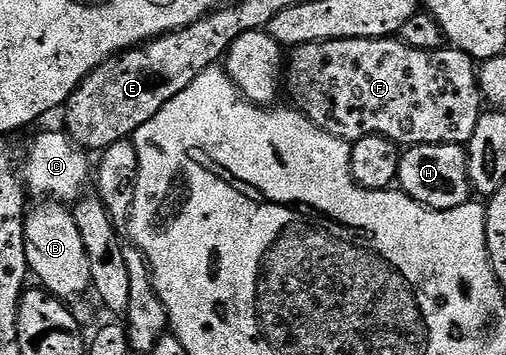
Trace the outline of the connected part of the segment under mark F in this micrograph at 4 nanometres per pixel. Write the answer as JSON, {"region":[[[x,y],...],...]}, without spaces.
{"region":[[[383,36],[380,40],[373,38],[341,38],[329,42],[309,42],[298,44],[296,48],[290,49],[285,60],[285,92],[291,95],[290,103],[294,105],[303,115],[309,117],[321,130],[325,130],[341,139],[354,142],[366,136],[384,136],[400,146],[412,144],[462,144],[468,145],[473,138],[473,132],[477,129],[477,122],[485,108],[482,92],[479,90],[479,74],[476,61],[469,54],[465,54],[454,46],[444,46],[437,50],[417,50],[409,46],[405,41]]]}

